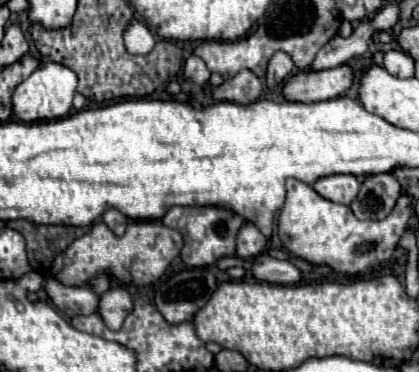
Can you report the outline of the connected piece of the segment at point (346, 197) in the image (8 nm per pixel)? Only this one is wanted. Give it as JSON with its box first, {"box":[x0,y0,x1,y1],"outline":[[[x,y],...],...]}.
{"box":[312,175,360,205],"outline":[[[328,175],[320,177],[312,189],[328,201],[350,205],[360,191],[360,181],[354,175]]]}

